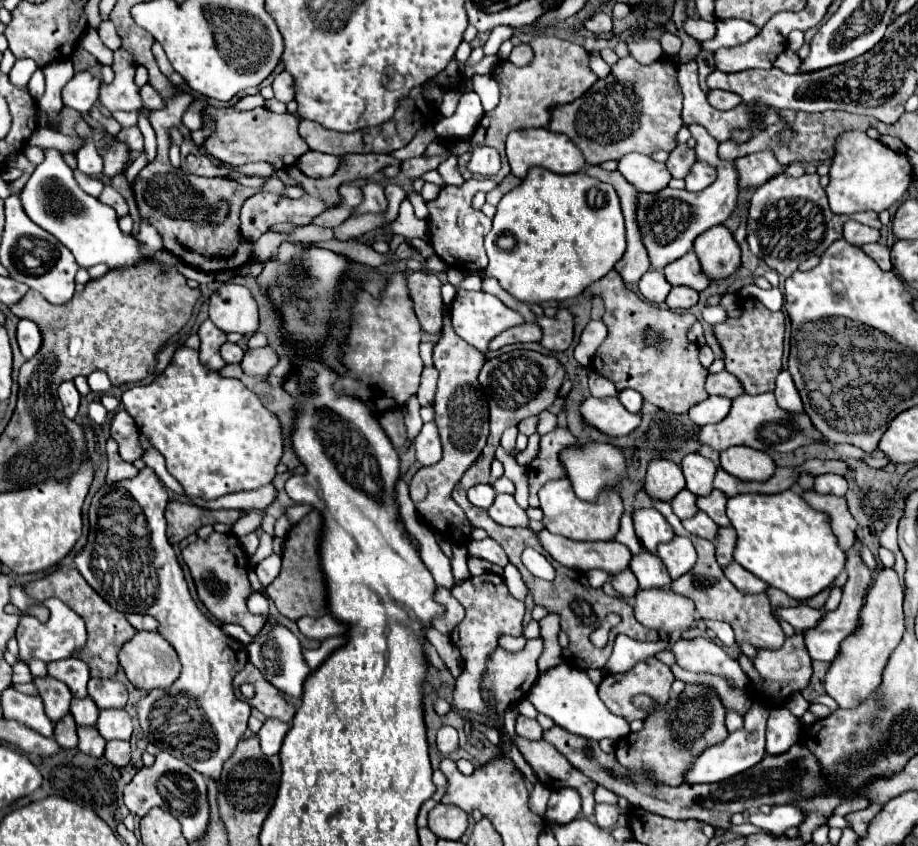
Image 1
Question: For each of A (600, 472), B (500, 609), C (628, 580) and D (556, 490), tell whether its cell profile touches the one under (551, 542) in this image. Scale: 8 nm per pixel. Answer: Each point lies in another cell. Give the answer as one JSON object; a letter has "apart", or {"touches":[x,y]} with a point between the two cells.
{"A":"apart","B":"apart","C":{"touches":[619,571]},"D":{"touches":[575,539]}}

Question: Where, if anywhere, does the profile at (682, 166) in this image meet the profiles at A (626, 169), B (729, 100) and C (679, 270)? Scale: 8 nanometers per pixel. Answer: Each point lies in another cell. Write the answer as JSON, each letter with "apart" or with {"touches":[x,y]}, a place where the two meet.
{"A":{"touches":[667,170]},"B":"apart","C":"apart"}

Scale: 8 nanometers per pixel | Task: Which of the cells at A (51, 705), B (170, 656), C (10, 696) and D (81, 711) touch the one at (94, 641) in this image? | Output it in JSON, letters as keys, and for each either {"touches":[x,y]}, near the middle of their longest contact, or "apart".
{"A":"apart","B":{"touches":[122,646]},"C":"apart","D":"apart"}

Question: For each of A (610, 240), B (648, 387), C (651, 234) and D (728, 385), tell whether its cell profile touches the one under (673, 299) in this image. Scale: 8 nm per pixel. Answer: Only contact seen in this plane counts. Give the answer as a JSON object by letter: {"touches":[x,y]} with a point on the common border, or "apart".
{"A":"apart","B":{"touches":[674,309]},"C":"apart","D":"apart"}

